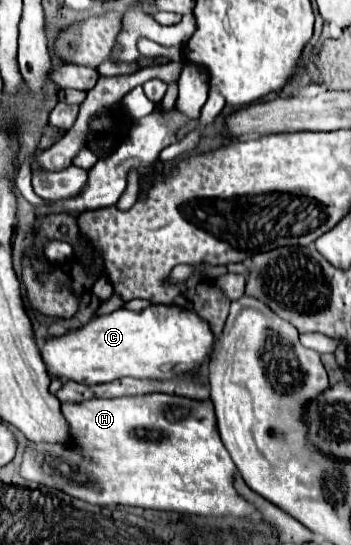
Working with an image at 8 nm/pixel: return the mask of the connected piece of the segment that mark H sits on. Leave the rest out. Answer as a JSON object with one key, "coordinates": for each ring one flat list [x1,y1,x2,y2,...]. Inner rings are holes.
{"coordinates":[[149,393,137,397,127,395,115,399,91,397,81,403,61,403,61,413,69,425,69,433,77,449,69,450,59,443,29,443,27,457,23,457,21,463,23,479,37,481,93,505,133,505,195,515,235,517,253,517,257,513,255,507,249,501,241,499,233,489,237,469,217,433,217,419,211,401,193,401,187,397,165,393],[66,454,73,459,66,460]]}

